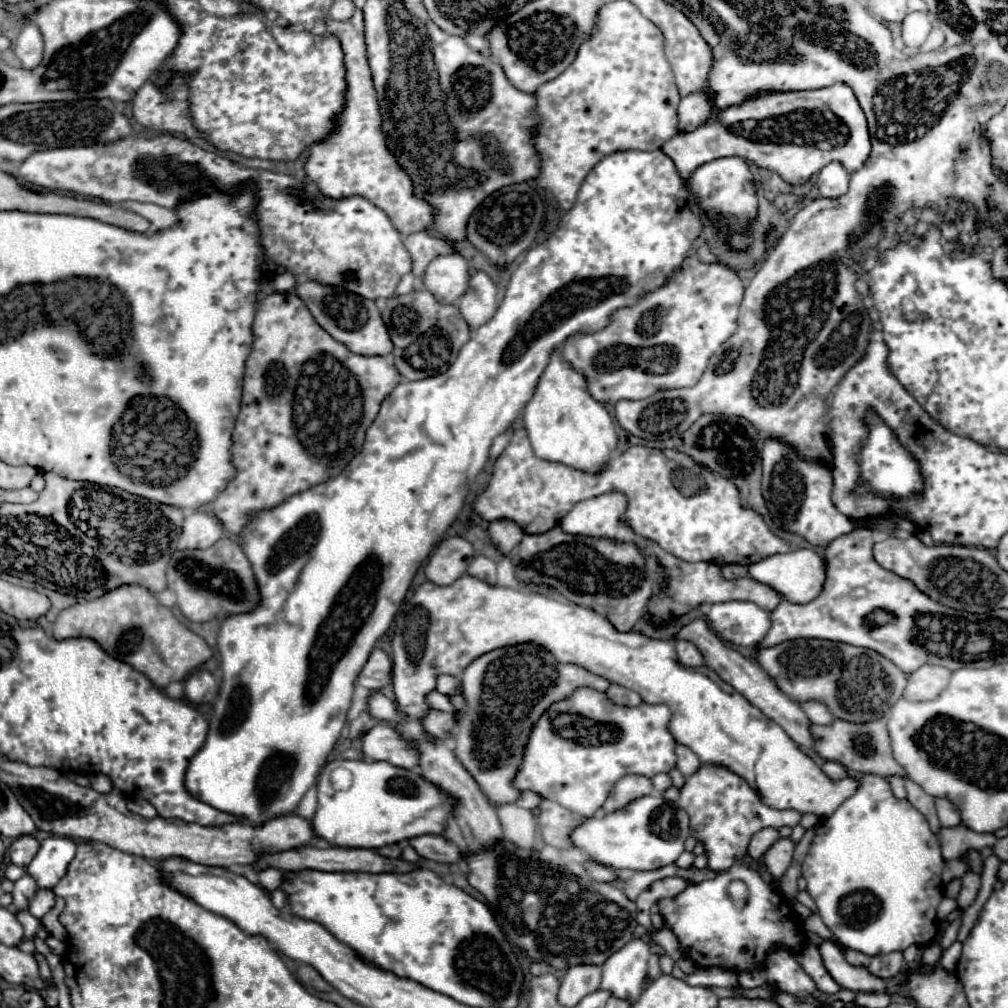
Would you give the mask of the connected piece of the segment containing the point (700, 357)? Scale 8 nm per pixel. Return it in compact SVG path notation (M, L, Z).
M690 256L662 288L646 294L636 306L616 310L612 314L612 322L604 330L568 338L568 342L560 348L560 356L586 378L588 392L602 404L616 404L618 400L644 400L658 390L694 386L706 370L710 356L738 330L736 320L742 296L744 282L734 270L720 264L704 264L698 256Z

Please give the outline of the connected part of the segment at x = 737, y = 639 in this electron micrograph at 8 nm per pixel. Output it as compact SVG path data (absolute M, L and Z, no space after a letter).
M752 602L712 604L708 612L712 630L736 646L756 646L770 630L770 612Z

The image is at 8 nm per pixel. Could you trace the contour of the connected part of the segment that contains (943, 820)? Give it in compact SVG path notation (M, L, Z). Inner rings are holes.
M938 798L938 800L936 800L936 810L938 810L940 824L942 824L944 828L962 826L962 816L960 816L958 808L954 808L954 804L950 804L950 800Z

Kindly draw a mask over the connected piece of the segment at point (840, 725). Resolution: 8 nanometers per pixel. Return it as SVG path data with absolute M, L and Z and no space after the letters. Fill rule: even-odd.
M880 716L878 720L866 722L866 724L850 724L848 720L834 718L828 726L810 724L810 734L814 736L814 750L824 760L834 760L846 766L848 770L860 772L860 774L876 774L882 778L890 776L902 776L906 778L906 770L894 760L892 748L890 748L890 736L886 744L886 716Z

